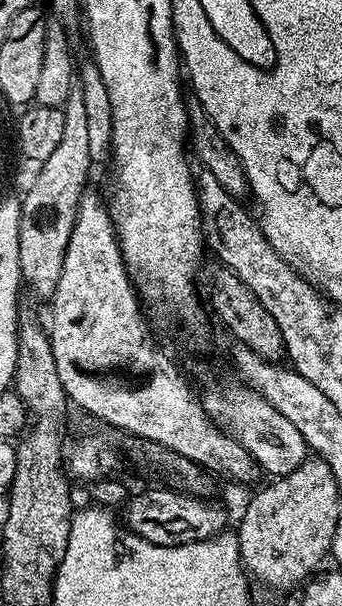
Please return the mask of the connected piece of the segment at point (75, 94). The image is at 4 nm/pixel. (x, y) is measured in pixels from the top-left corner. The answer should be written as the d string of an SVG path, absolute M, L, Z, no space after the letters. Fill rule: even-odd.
M79 82L70 87L69 97L63 106L65 117L64 132L61 133L61 144L53 149L53 153L42 160L37 169L35 183L28 186L25 197L23 196L20 206L19 229L18 229L18 259L22 269L24 284L30 286L32 291L39 297L49 299L54 295L57 281L60 280L61 265L64 264L65 249L68 248L69 234L72 225L75 224L76 211L83 198L85 185L89 177L90 169L93 169L92 154L89 153L89 132L86 124L86 108L84 89Z

